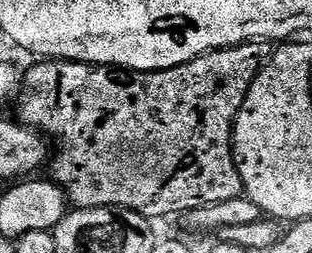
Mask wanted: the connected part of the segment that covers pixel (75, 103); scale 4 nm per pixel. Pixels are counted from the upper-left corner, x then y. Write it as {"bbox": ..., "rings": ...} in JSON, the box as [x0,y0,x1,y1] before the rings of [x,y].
{"bbox":[16,42,271,222],"rings":[[[266,42],[238,44],[234,48],[221,48],[215,52],[197,56],[192,62],[169,68],[163,72],[131,72],[113,66],[95,66],[79,64],[72,60],[46,58],[41,62],[34,62],[30,73],[28,71],[25,73],[25,83],[27,85],[34,84],[34,88],[28,89],[29,87],[27,87],[21,93],[16,104],[17,119],[28,128],[41,130],[47,137],[55,136],[56,139],[62,140],[58,144],[59,152],[57,148],[52,156],[52,164],[54,160],[52,179],[55,184],[66,189],[69,203],[75,209],[127,208],[151,221],[158,222],[161,216],[174,216],[177,212],[185,214],[204,206],[228,202],[232,198],[243,195],[242,179],[238,168],[234,165],[234,119],[237,118],[240,106],[244,102],[252,82],[258,77],[258,71],[261,70],[271,51],[271,45]]]}

